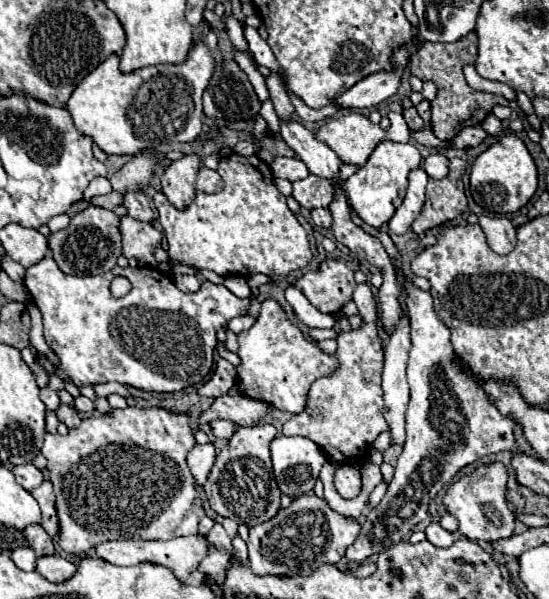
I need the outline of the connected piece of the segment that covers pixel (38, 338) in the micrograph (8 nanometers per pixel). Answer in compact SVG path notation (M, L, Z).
M29 302L27 304L27 310L29 310L29 316L31 316L31 344L33 344L33 348L39 352L39 354L43 354L43 356L47 356L49 358L49 362L55 366L55 368L61 368L61 364L59 364L59 360L57 360L57 356L53 354L53 350L47 346L47 342L45 342L45 338L43 338L43 322L41 322L41 312L37 310L37 306L33 304L33 302Z

